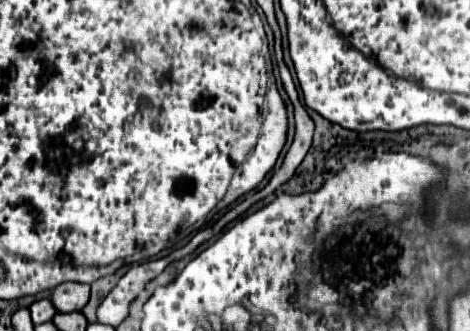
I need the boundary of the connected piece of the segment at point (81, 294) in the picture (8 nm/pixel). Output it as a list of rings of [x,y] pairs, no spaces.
[[[64,282],[52,290],[50,300],[58,312],[74,312],[74,310],[82,310],[88,304],[88,298],[90,298],[88,284]]]

